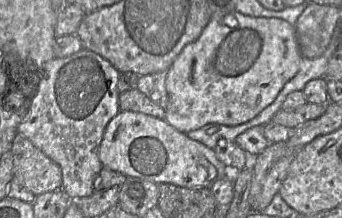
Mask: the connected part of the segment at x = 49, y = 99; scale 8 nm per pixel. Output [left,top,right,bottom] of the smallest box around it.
[18,48,120,200]

